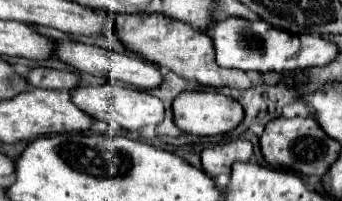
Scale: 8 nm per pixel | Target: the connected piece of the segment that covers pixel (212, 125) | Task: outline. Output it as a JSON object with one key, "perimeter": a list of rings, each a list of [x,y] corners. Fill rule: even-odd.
{"perimeter":[[[183,92],[173,102],[173,116],[175,116],[175,124],[185,134],[217,136],[217,134],[227,134],[233,128],[237,128],[245,114],[243,114],[243,106],[231,96],[217,94],[217,92]]]}

